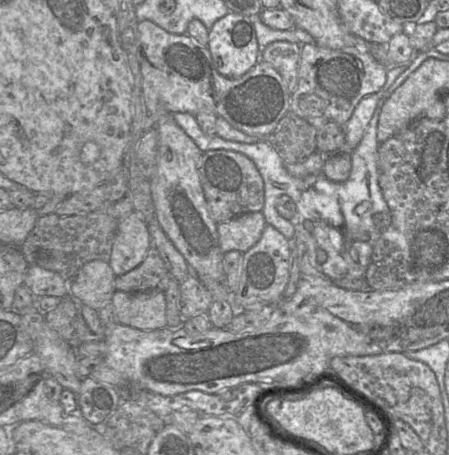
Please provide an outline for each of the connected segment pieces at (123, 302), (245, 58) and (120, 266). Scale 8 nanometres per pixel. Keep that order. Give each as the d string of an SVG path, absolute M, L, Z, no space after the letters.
M115 291L111 306L115 322L123 326L146 331L167 327L166 299L163 292Z
M231 11L217 20L212 28L209 29L207 48L210 52L214 69L229 79L241 77L260 61L254 23L248 16Z
M132 211L119 220L108 261L114 275L123 275L139 266L151 247L148 224L139 214Z

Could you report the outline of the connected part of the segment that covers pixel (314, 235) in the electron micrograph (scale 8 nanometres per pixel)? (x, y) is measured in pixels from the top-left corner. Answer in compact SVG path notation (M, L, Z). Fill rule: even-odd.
M381 98L365 133L351 153L351 172L348 179L342 183L329 180L322 172L309 175L304 178L297 178L288 173L285 162L278 155L275 149L266 141L261 140L255 143L240 143L222 139L217 135L206 135L199 127L195 116L187 112L171 113L178 126L194 141L202 151L230 150L241 153L250 158L256 165L264 181L264 207L262 213L267 224L279 230L288 240L295 235L295 244L299 241L306 244L311 265L324 274L332 283L340 288L353 291L370 291L371 288L365 279L340 279L351 275L353 261L348 262L342 257L345 236L343 232L351 226L356 233L359 226L361 214L356 212L356 207L361 203L368 203L371 214L374 217L374 224L383 231L391 222L390 211L383 211L383 204L380 196L383 196L378 183L378 147L380 142L377 139L377 127L381 109L386 98ZM281 195L288 195L296 204L295 216L290 220L283 218L277 211L275 202Z

